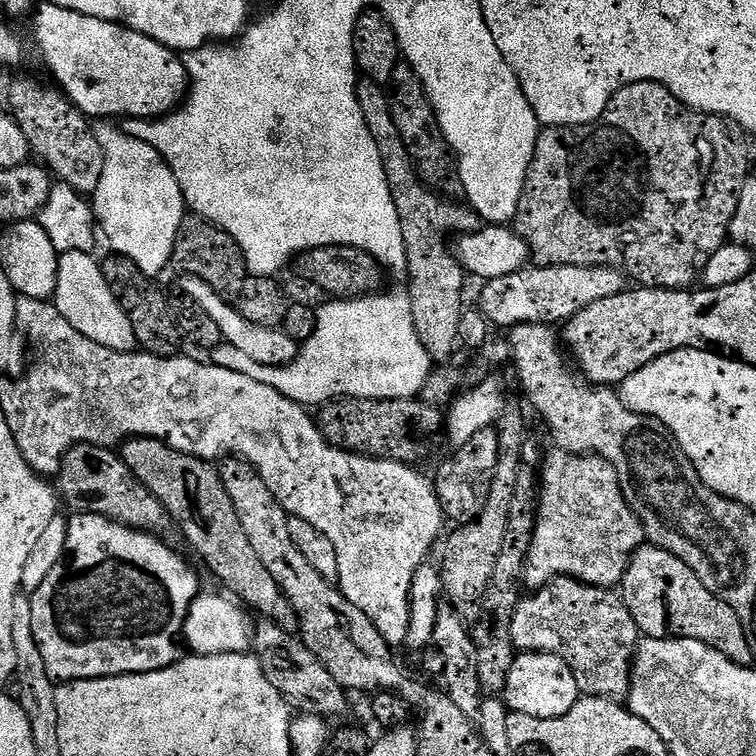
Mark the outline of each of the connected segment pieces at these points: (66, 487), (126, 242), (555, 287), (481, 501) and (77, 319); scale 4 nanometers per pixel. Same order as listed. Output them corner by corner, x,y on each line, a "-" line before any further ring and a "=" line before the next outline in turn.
76,444
64,455
58,473
58,492
63,503
72,507
73,513
93,512
125,524
127,528
139,528
141,532
163,533
166,513
160,499
137,480
126,462
113,449
100,448
97,444
=
100,122
95,125
98,146
102,146
104,155
102,182
98,184
98,190
90,200
95,211
95,222
103,239
104,236
108,239
108,244
112,247
109,249
115,255
125,256
138,266
138,270
142,270
142,274
156,278
167,264
173,263
172,251
186,219
184,194
178,184
178,178
174,176
162,154
154,150
154,146
138,138
130,138
130,134
126,134
123,127
116,125
115,128
112,124
115,123
=
603,264
597,268
590,266
525,266
519,268
514,274
506,274
502,278
494,278
483,285
480,292
479,311
483,312
489,325
496,324
503,330
517,328
519,324
551,324
553,326
563,325
571,320
574,314
586,310
594,302
602,298
616,296
625,291
626,276
619,267
=
495,427
478,430
478,434
470,438
470,442
459,445
453,452
456,453
434,475
436,497
449,521
456,520
457,525
469,524
479,518
488,501
500,457
499,431
=
70,252
61,255
58,266
58,282
54,303
56,309
78,330
78,334
86,334
90,342
98,342
98,346
112,348
115,352
135,352
138,345
134,326
126,314
126,310
110,290
104,277
104,270
99,259
87,252

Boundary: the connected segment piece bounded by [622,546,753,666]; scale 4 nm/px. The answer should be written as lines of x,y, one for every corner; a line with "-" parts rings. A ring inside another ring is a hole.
655,546
639,548
632,556
631,563
622,581
622,599
625,606
630,610
634,622
640,628
645,637
653,640
665,638
679,638
681,640
697,640
708,644
711,648
717,648
726,658
730,658
736,664
751,665
752,644
748,641
749,629
734,614
734,610
726,602
722,602
713,592
706,590
704,578
700,572
690,570
682,558
670,554
666,550

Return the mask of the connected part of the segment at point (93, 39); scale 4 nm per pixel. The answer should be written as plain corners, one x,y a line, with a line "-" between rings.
54,2
43,4
41,3
34,12
34,17
36,16
36,44
40,47
41,58
48,63
48,68
52,71
53,78
51,77
51,79
55,81
60,91
67,96
68,100
78,111
83,112
89,118
95,118
95,116
100,116
96,118
116,118
112,116
120,116
119,118
131,118
134,120
154,120
163,118
168,113
174,112
177,108
181,107
182,101
185,99
190,87
190,81
185,61
177,53
173,52
172,49
154,42
154,38
150,38
146,34
138,34
134,30
125,28
123,24
106,22
102,18
90,18
86,14
78,14
74,10
66,10

